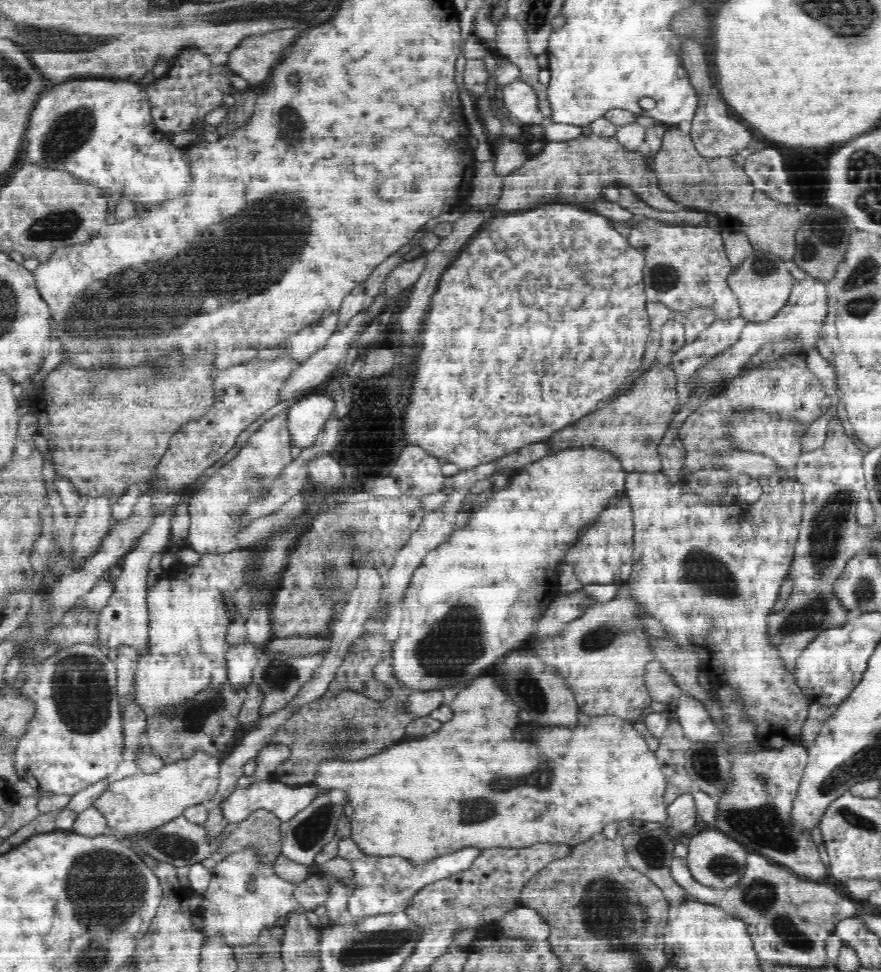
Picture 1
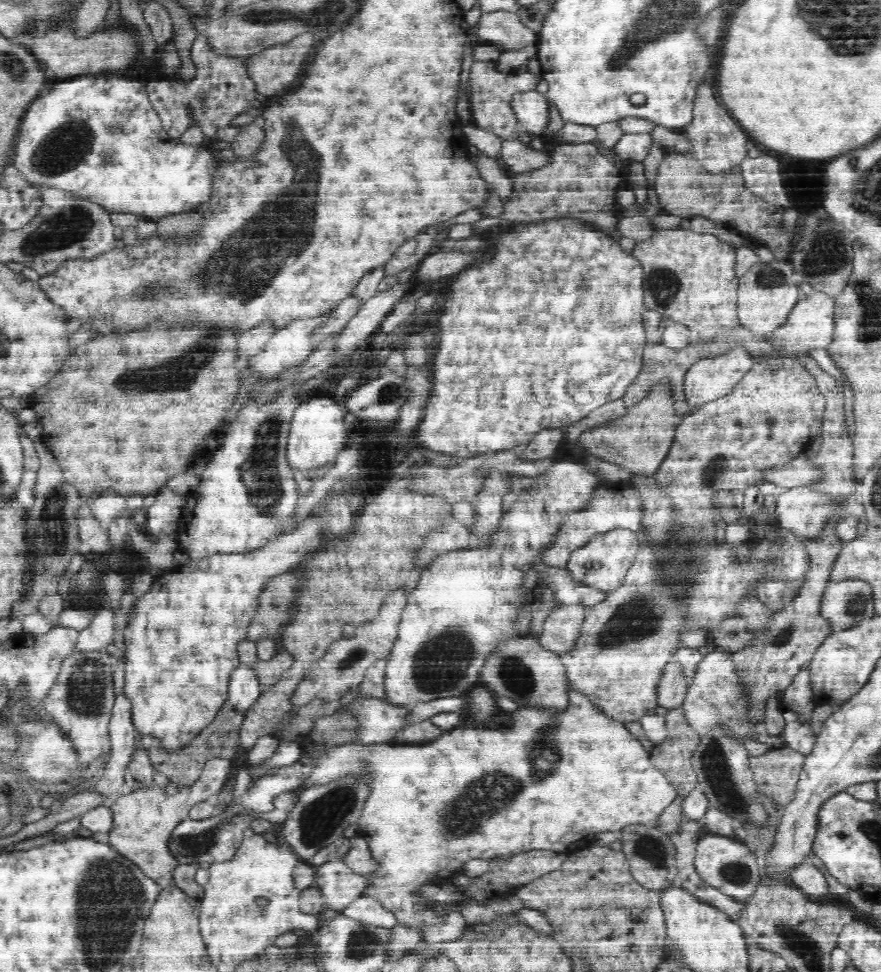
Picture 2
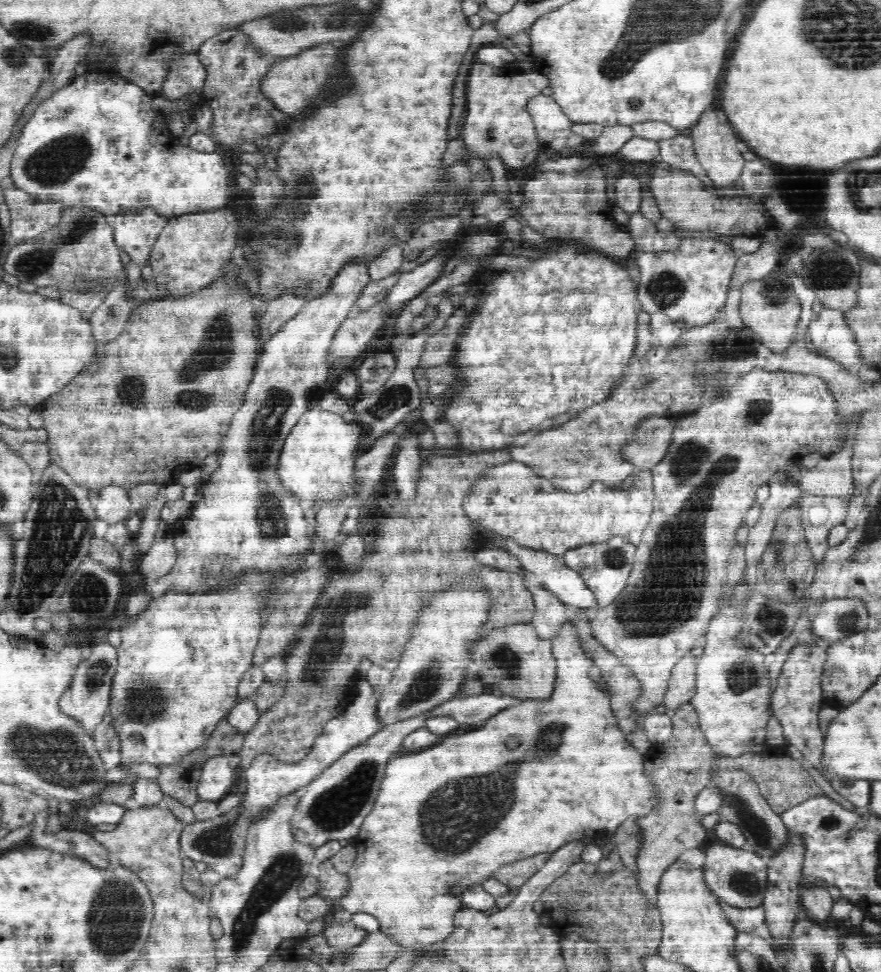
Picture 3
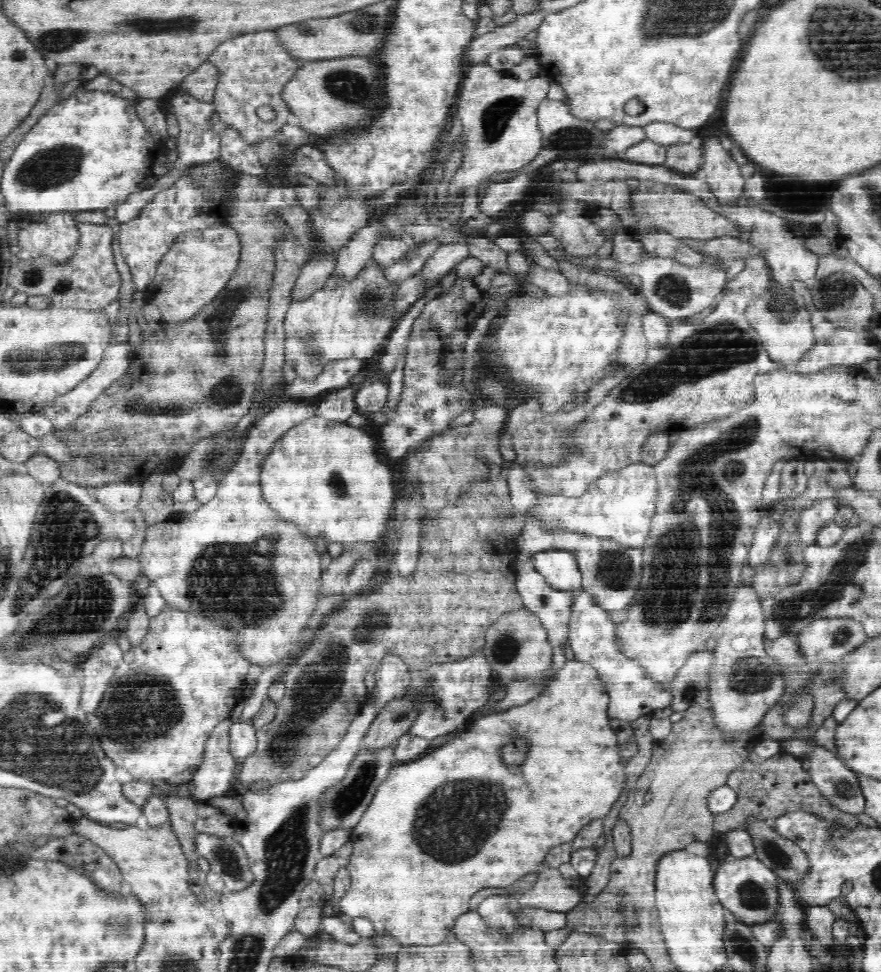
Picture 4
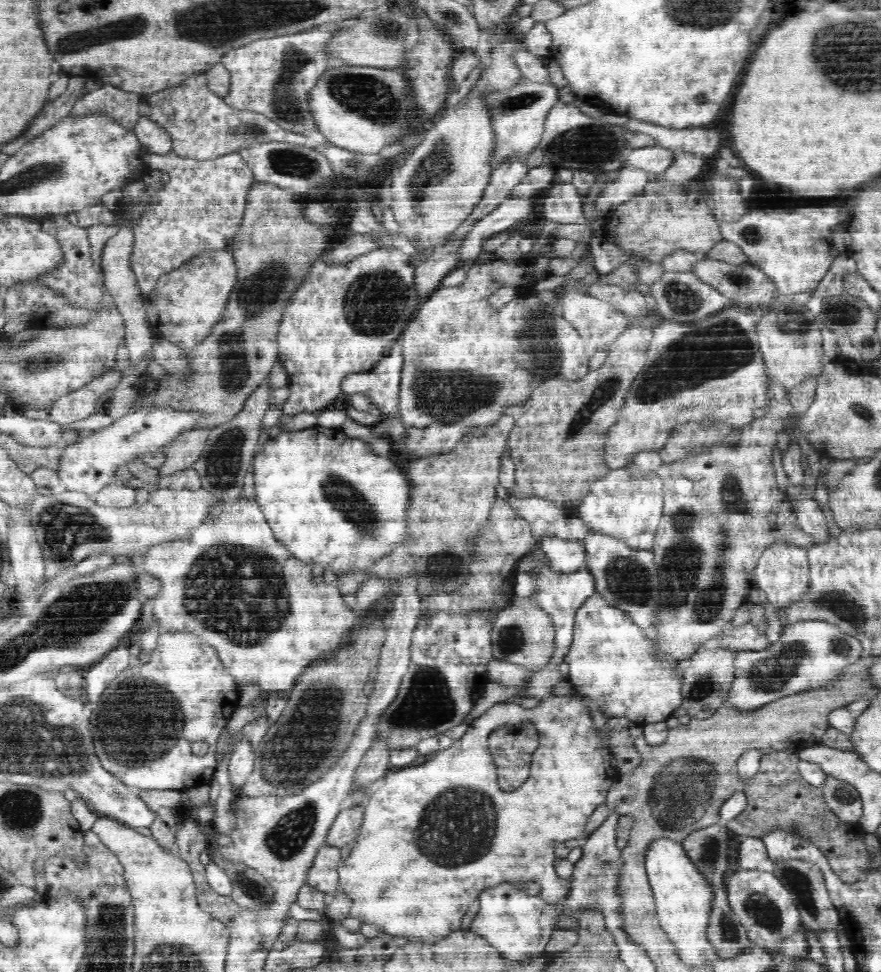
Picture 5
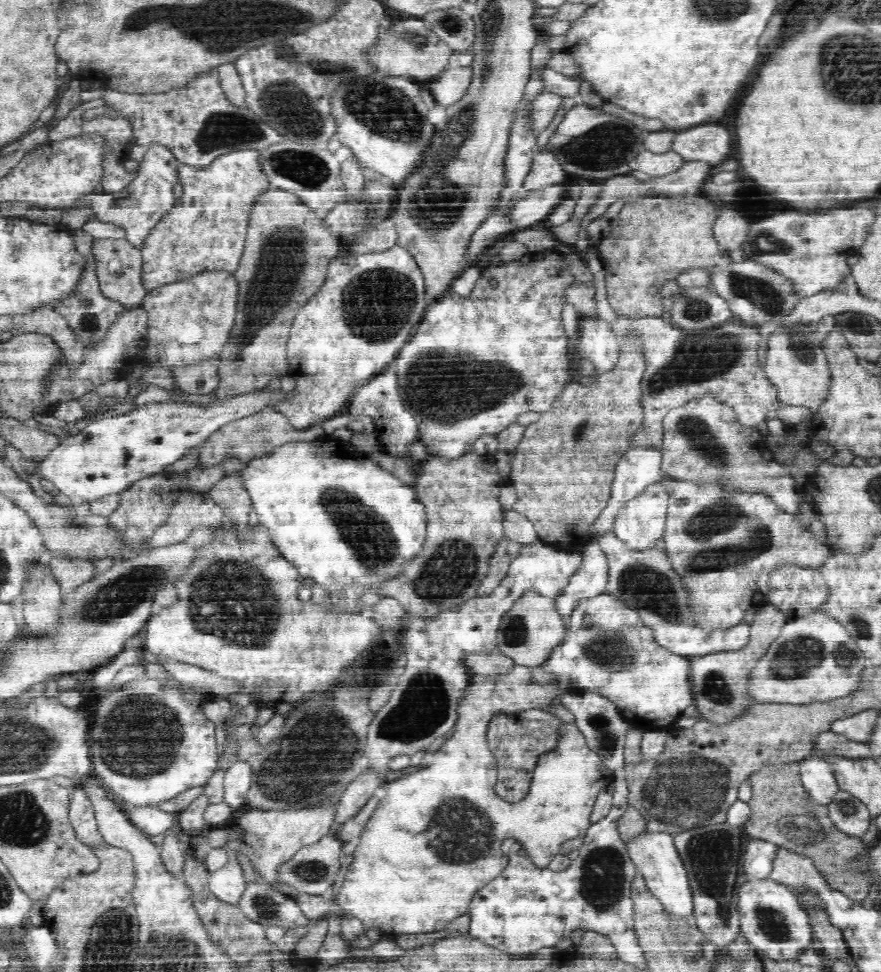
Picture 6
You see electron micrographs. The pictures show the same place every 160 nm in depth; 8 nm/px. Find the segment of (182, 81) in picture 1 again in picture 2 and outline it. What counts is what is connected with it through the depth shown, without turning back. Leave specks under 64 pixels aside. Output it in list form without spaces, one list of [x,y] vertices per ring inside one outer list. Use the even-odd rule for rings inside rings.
[[[198,35],[192,44],[191,59],[196,71],[194,78],[189,82],[183,83],[179,73],[172,78],[145,80],[149,101],[156,109],[164,130],[175,140],[181,137],[190,126],[198,126],[205,138],[215,137],[218,128],[229,126],[235,116],[251,108],[251,101],[255,99],[254,81],[250,79],[246,67],[243,66],[243,58],[214,54],[210,51],[206,39]]]

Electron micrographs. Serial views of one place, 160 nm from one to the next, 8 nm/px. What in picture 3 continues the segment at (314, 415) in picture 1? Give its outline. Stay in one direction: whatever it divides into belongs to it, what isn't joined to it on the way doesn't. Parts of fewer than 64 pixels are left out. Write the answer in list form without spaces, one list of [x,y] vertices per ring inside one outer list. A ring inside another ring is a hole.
[[[317,405],[308,406],[286,437],[278,472],[304,504],[312,500],[321,503],[326,496],[342,496],[342,488],[346,488],[355,460],[361,453],[358,450],[361,436],[356,422],[346,423],[341,414],[322,410]]]

